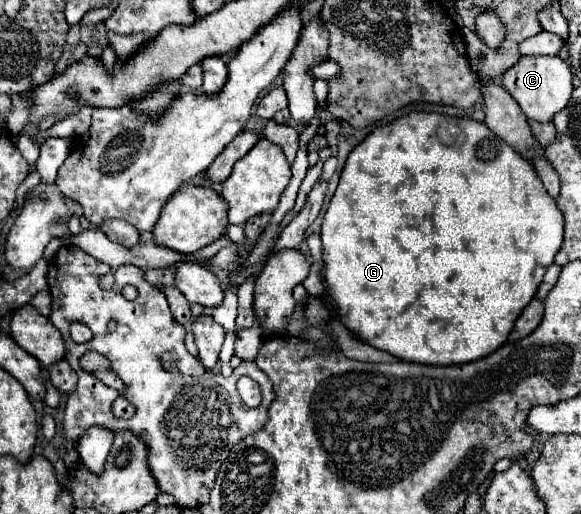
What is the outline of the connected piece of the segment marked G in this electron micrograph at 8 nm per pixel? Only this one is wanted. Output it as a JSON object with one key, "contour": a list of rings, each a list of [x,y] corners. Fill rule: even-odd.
{"contour":[[[411,112],[405,118],[399,118],[395,124],[385,126],[369,134],[347,158],[345,168],[341,172],[339,186],[329,202],[323,226],[321,226],[321,242],[323,242],[323,262],[325,262],[325,284],[327,284],[327,296],[337,306],[339,318],[345,324],[347,330],[351,330],[359,340],[365,344],[389,352],[391,356],[415,362],[415,364],[427,364],[427,366],[451,366],[451,364],[465,364],[473,362],[477,358],[485,358],[497,348],[501,348],[507,342],[509,332],[515,326],[515,320],[523,312],[523,308],[533,300],[545,268],[553,264],[555,254],[559,252],[563,244],[563,214],[557,208],[555,200],[547,194],[541,180],[537,178],[533,166],[515,154],[511,146],[501,142],[491,134],[491,130],[473,120],[465,118],[451,118],[447,120],[441,114],[427,114],[427,112]],[[441,120],[447,122],[447,140],[443,144],[437,138],[437,130],[441,126]]]}

